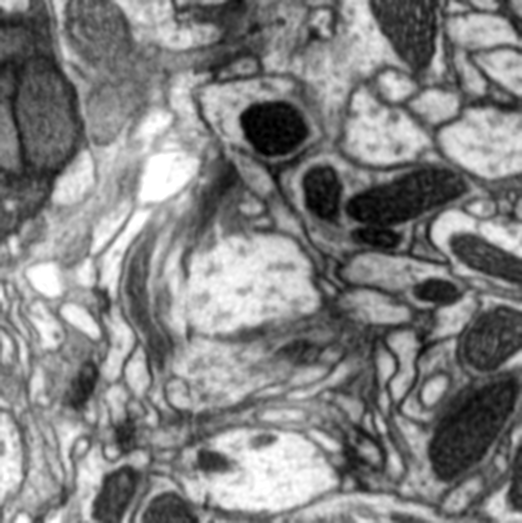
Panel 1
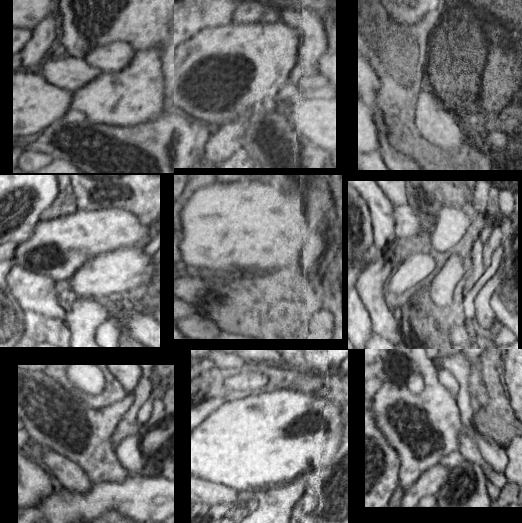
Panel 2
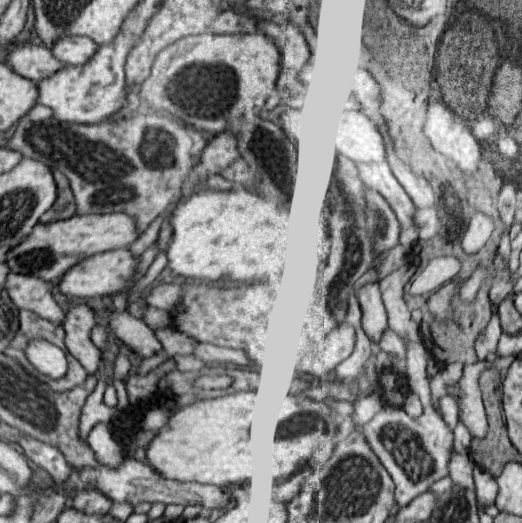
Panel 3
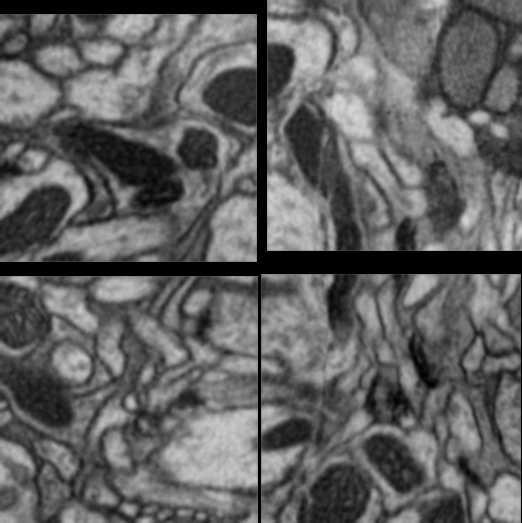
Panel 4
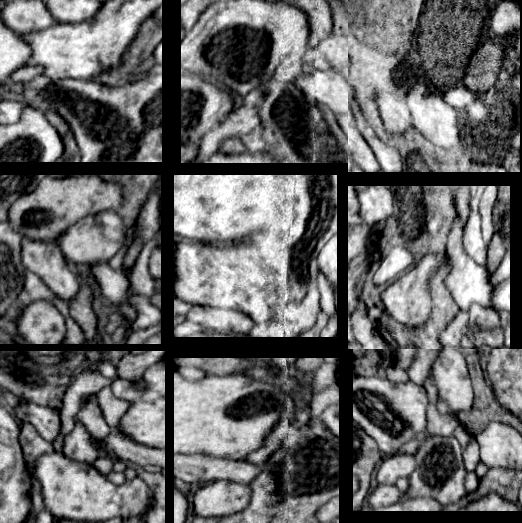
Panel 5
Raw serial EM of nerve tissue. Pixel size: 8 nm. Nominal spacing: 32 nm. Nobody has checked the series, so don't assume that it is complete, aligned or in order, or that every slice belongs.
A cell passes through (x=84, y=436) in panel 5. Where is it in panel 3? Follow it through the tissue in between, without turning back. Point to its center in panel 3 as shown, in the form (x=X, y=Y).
(x=90, y=500)

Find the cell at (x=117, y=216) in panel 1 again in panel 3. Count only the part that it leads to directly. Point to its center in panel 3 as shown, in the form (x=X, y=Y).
(x=419, y=188)

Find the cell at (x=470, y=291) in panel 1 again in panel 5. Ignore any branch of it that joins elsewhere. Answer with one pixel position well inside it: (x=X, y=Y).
(x=47, y=260)

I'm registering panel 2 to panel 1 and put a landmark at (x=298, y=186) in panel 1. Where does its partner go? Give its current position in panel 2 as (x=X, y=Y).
(x=184, y=143)

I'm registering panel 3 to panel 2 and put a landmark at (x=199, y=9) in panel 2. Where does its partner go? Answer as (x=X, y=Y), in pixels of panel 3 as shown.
(x=182, y=17)

